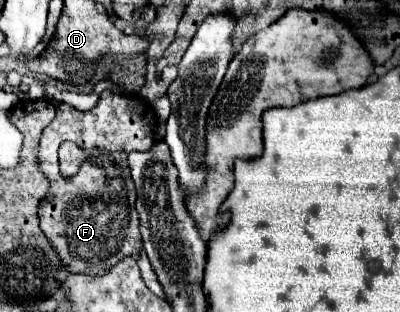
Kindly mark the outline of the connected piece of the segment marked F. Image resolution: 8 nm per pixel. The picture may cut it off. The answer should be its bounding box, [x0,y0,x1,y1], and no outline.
[38,91,156,275]

